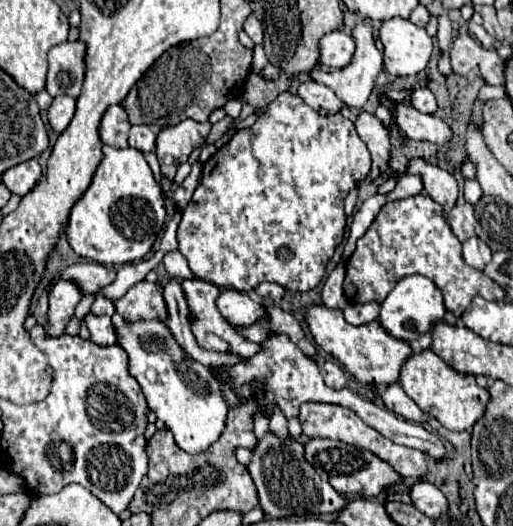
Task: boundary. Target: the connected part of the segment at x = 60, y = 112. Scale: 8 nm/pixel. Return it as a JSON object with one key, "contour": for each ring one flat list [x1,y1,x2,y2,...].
{"contour":[[68,95,54,97,54,103,48,109,50,127,54,131,62,133,68,127,68,123,72,121,72,117,74,117,74,109,76,109,76,99,74,97,68,97]]}

